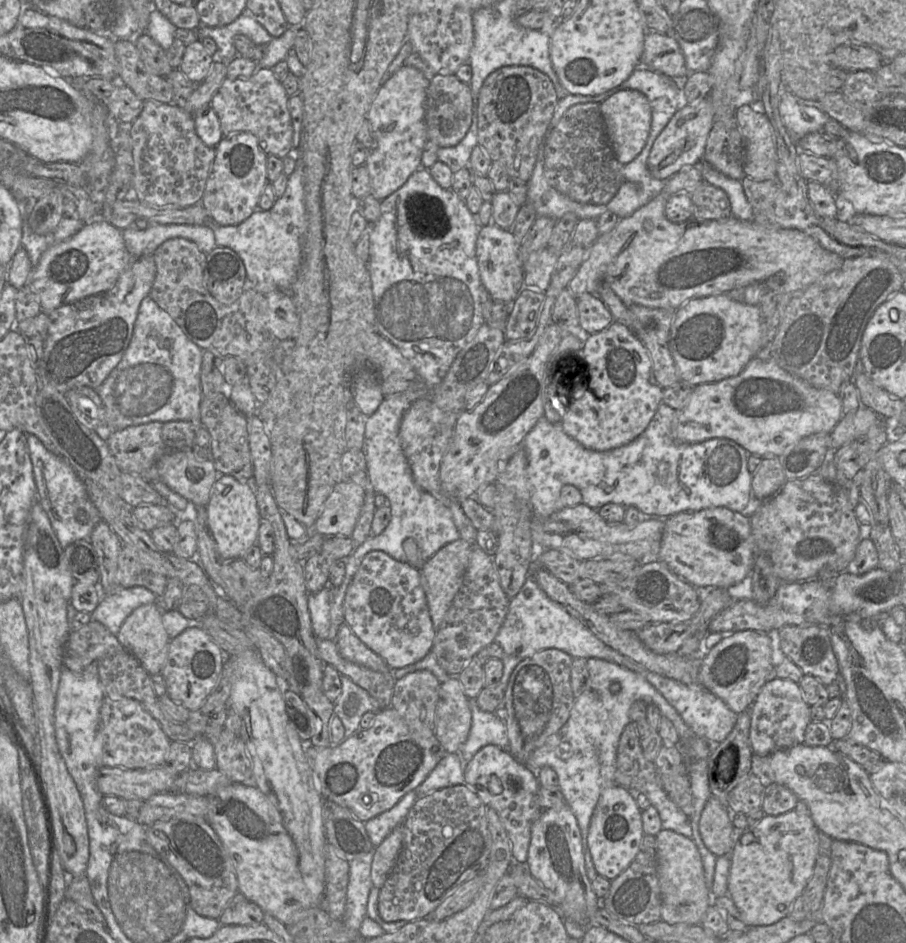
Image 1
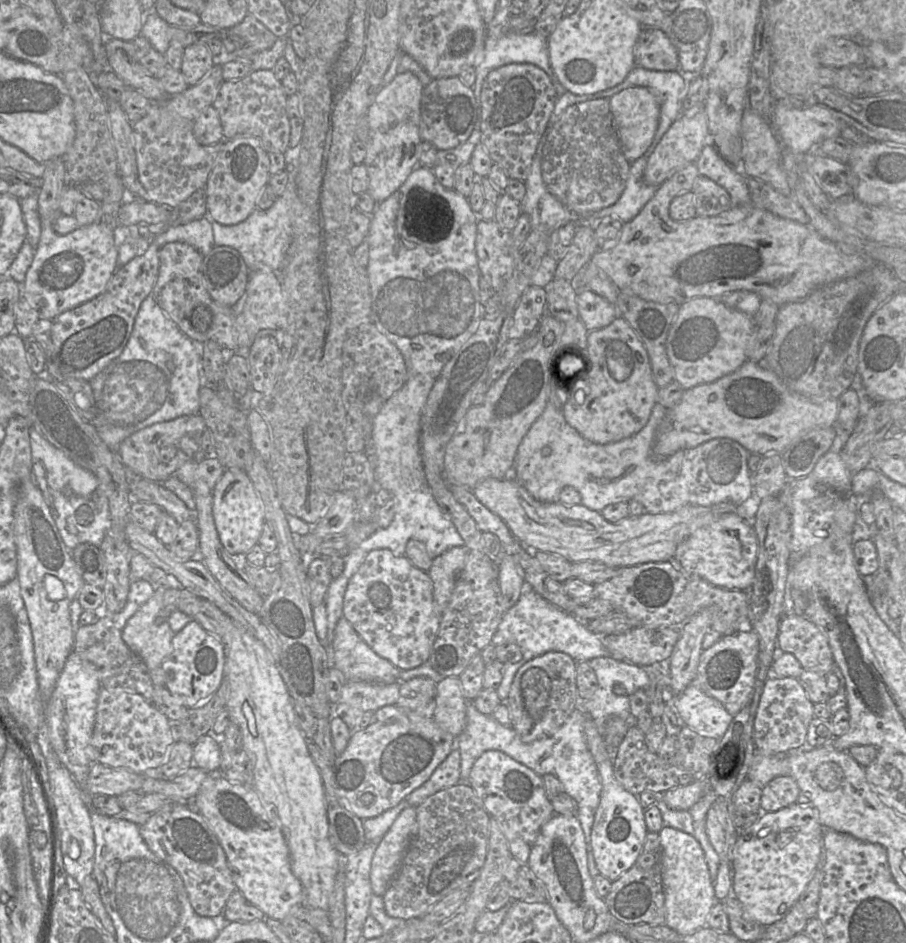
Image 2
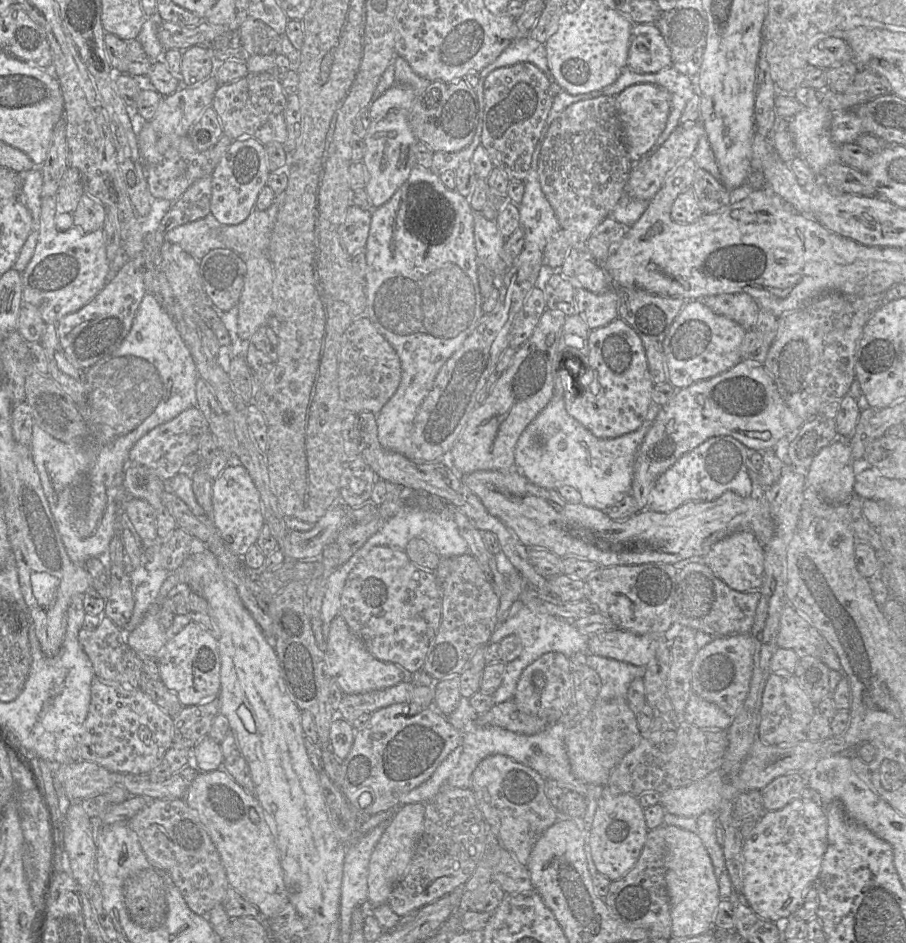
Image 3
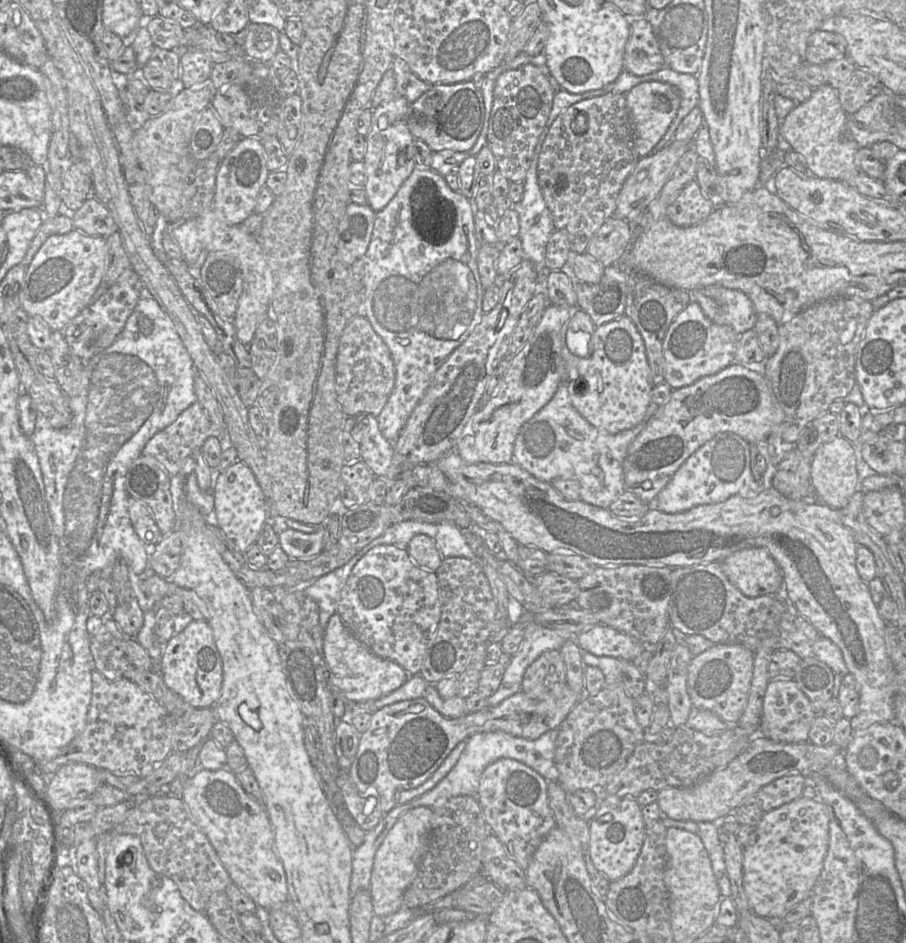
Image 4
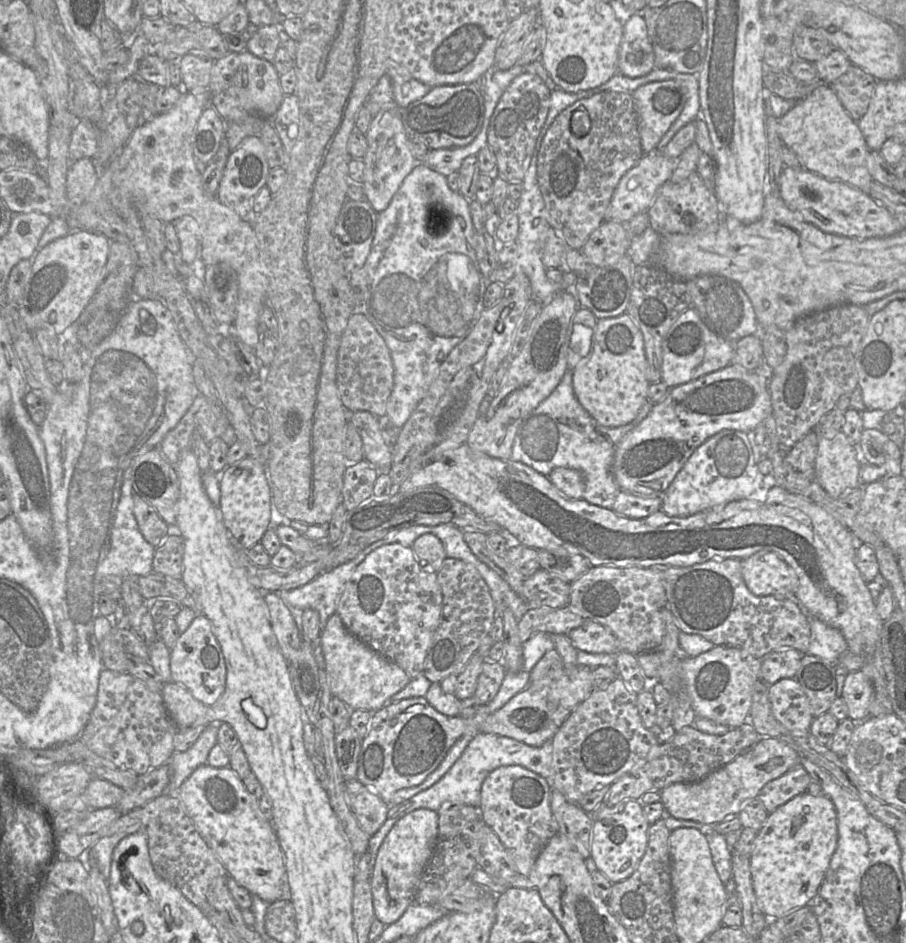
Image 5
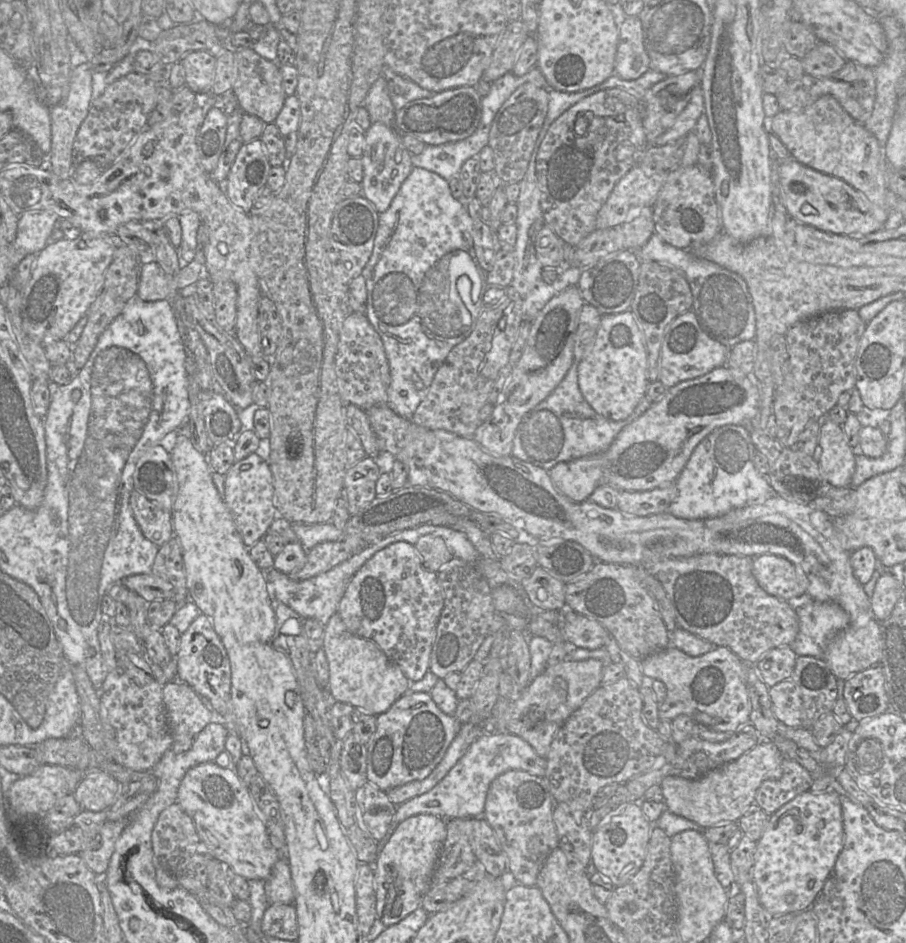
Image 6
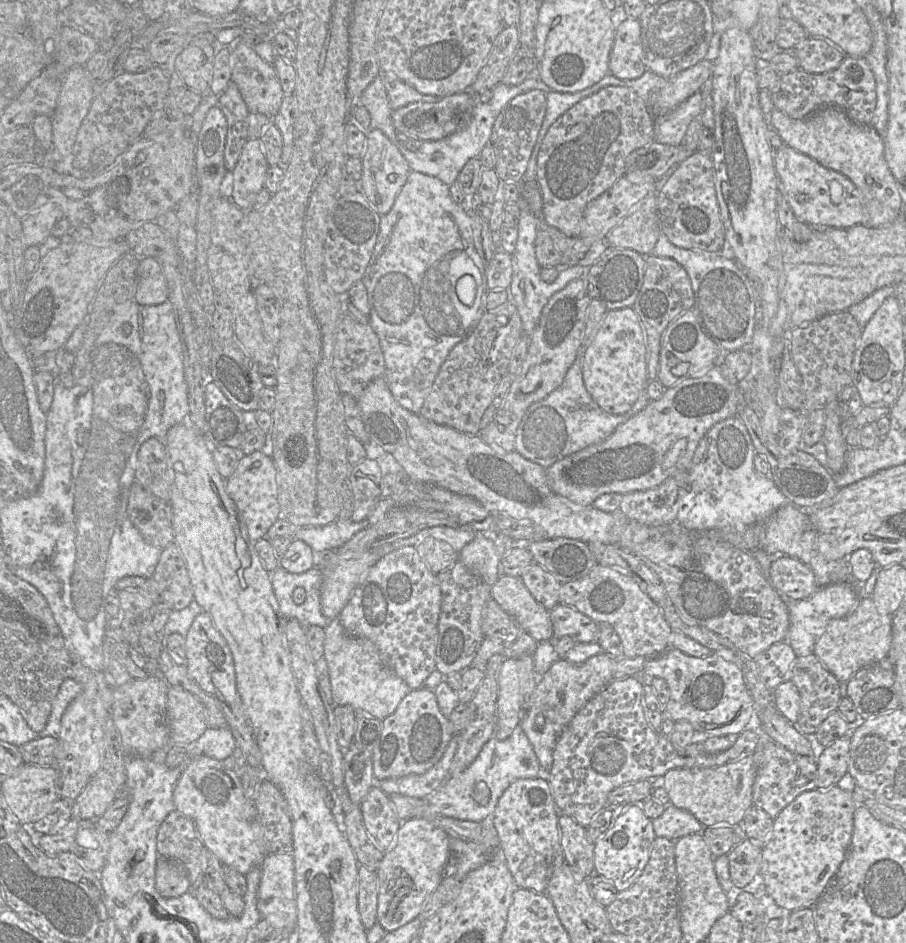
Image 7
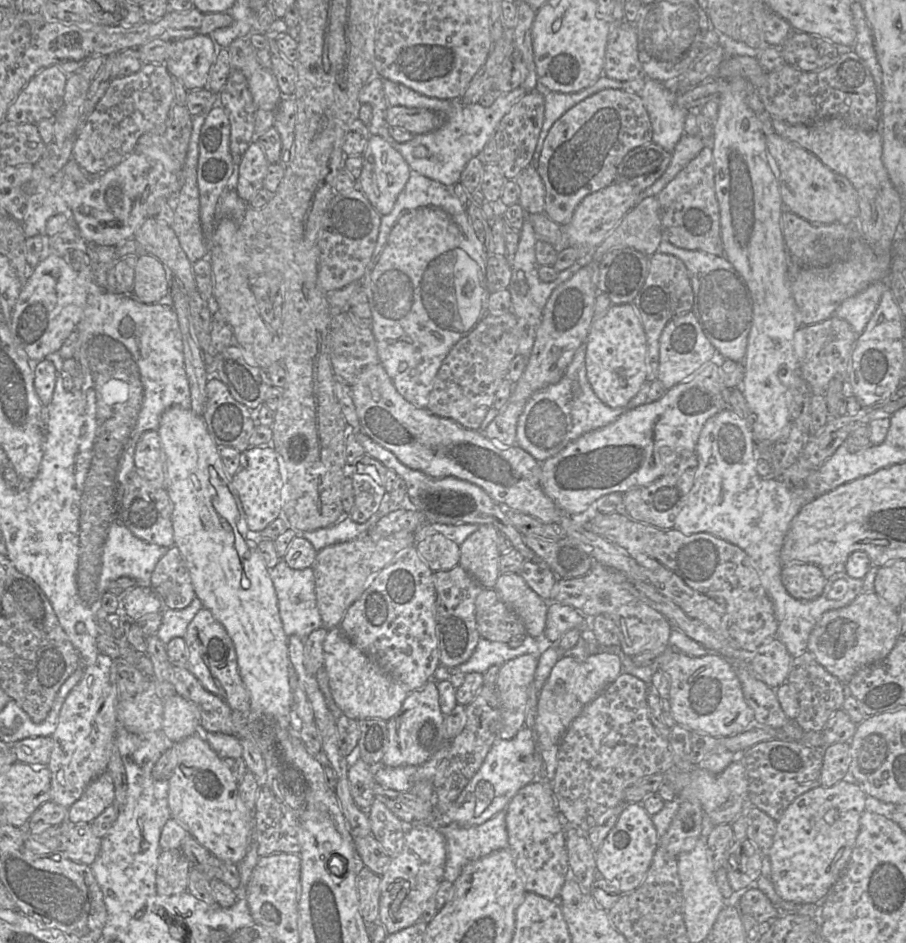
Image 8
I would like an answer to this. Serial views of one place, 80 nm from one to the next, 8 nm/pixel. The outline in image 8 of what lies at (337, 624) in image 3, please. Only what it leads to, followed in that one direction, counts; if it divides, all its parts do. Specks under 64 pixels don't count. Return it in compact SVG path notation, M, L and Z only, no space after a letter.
M339 626L327 631L323 651L330 690L343 714L355 720L381 718L388 721L399 712L408 696L407 689L385 673L369 655L355 646Z

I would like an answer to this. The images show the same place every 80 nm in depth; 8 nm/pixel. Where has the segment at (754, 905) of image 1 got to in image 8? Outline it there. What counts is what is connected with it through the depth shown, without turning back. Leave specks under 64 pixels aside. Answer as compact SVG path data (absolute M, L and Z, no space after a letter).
M842 780L832 787L813 788L793 800L776 823L773 845L767 856L770 878L779 897L799 904L821 903L849 862L860 829L860 817L866 810L866 798L857 783Z

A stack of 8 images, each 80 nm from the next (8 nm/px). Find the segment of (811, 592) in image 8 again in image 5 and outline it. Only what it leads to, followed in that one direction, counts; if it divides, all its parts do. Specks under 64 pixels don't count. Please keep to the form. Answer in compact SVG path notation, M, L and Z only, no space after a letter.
M770 551L741 560L741 570L748 589L756 596L793 597L798 587L795 571Z

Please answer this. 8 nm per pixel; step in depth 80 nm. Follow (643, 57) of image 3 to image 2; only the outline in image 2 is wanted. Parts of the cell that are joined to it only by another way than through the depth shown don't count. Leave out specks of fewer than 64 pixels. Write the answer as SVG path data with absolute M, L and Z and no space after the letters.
M642 27L634 48L635 66L647 70L677 71L678 54L660 28Z

